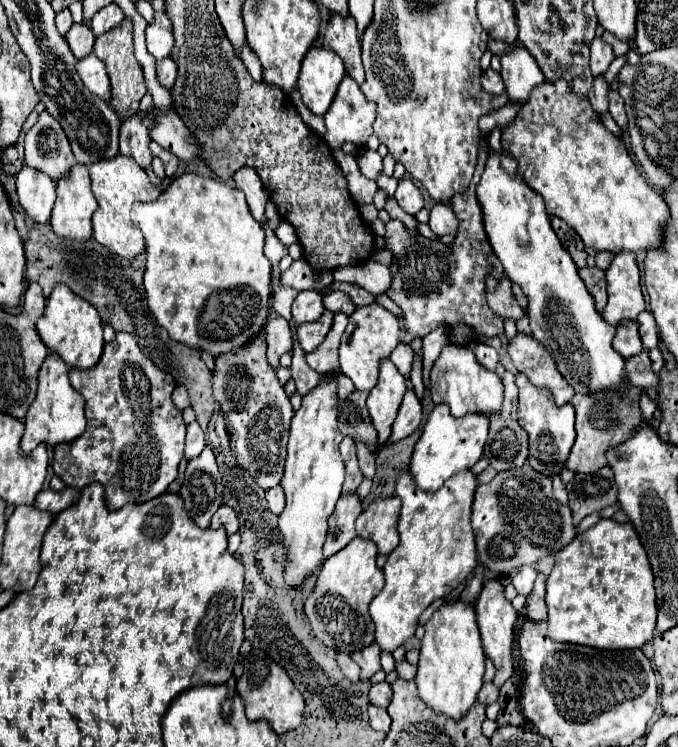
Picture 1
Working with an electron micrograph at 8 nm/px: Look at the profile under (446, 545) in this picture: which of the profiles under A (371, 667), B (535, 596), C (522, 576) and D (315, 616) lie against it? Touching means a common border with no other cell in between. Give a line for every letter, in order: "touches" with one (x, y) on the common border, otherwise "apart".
A: touches (377, 646)
B: apart
C: apart
D: touches (371, 602)

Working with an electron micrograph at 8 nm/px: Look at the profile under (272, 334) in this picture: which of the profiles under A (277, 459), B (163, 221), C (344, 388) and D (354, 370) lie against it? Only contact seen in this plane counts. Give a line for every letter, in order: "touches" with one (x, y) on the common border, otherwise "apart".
A: touches (266, 350)
B: touches (266, 321)
C: apart
D: apart

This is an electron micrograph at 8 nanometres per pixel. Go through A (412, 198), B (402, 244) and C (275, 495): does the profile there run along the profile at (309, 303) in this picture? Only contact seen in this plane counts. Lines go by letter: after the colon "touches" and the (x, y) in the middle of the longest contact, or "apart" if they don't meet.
A: apart
B: apart
C: apart

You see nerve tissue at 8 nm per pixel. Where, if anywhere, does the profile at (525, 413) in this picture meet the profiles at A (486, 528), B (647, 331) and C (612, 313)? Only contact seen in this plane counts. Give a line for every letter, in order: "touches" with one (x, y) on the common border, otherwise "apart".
A: touches (539, 472)
B: apart
C: apart

